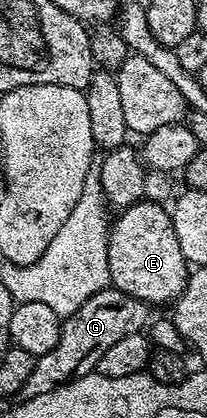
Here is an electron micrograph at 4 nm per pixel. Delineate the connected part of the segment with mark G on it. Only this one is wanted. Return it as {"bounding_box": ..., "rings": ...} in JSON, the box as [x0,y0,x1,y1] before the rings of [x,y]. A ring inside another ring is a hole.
{"bounding_box":[18,288,153,400],"rings":[[[114,288],[89,296],[89,300],[85,300],[85,304],[81,304],[81,308],[77,308],[77,312],[70,314],[62,323],[59,343],[49,352],[36,357],[33,373],[29,380],[25,380],[25,388],[21,388],[18,397],[23,400],[36,398],[64,382],[71,381],[84,369],[83,361],[86,358],[91,365],[88,367],[98,367],[101,356],[109,352],[109,348],[117,344],[117,340],[125,340],[125,336],[146,331],[153,318],[151,310],[148,303]]]}

